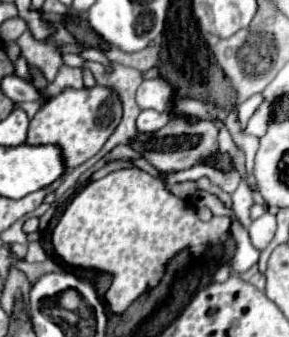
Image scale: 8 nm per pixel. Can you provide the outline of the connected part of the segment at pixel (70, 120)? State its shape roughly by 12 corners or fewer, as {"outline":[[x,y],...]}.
{"outline":[[107,86],[65,88],[29,122],[67,170],[95,156],[123,106]]}

